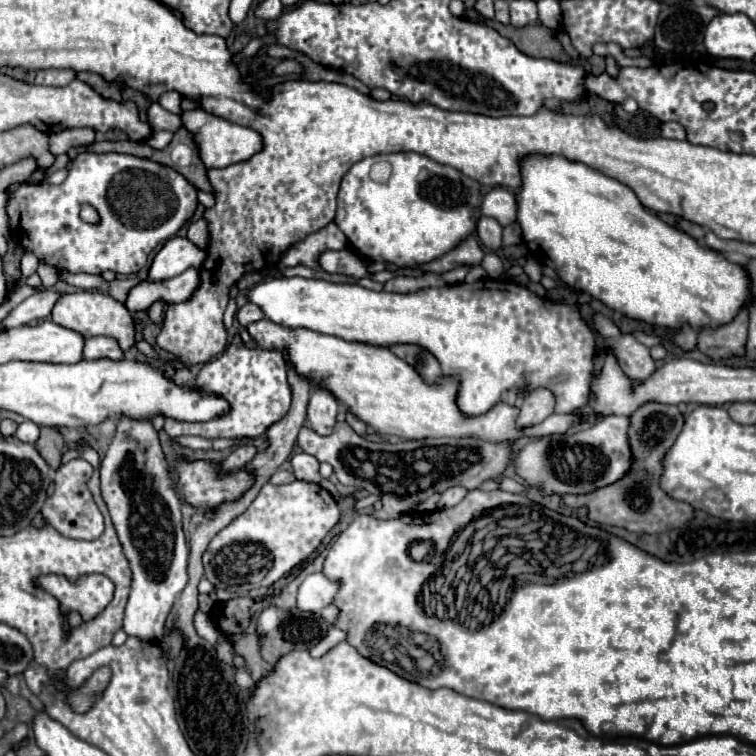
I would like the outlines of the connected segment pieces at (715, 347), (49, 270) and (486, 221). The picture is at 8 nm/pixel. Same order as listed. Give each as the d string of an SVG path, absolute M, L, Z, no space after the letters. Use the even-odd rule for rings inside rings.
M741 308L739 314L719 328L701 328L699 330L699 344L697 348L713 358L729 358L739 356L745 352L747 342L747 324L749 314L747 308Z
M41 264L41 282L43 282L43 288L53 286L57 282L57 270L53 266Z
M481 216L477 220L477 238L479 242L483 244L483 248L495 252L501 248L501 224L495 220L495 218L489 218L489 216Z

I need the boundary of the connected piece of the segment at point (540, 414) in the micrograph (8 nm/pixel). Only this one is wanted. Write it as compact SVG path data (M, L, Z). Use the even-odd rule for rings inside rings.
M535 388L527 394L523 406L521 406L521 416L519 416L519 428L525 426L533 426L541 420L545 420L555 406L555 394L551 394L551 390L547 388Z

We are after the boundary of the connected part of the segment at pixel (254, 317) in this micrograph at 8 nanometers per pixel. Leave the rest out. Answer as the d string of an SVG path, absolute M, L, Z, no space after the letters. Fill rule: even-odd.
M245 304L237 310L237 320L241 326L249 326L251 322L257 322L263 318L263 312L255 304Z

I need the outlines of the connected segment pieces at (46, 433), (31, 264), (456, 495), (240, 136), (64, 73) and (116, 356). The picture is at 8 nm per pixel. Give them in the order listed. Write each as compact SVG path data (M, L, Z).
M41 428L41 436L35 444L39 454L49 466L61 464L61 452L63 452L63 438L55 428Z
M29 252L23 254L23 258L21 258L21 274L23 274L23 278L37 272L37 266L39 266L39 260L33 254L29 254Z
M451 486L441 494L441 500L437 502L439 508L451 508L455 504L459 504L465 498L467 490L463 490L463 486Z
M193 110L183 112L183 126L195 134L195 140L201 150L201 160L207 168L227 168L235 162L245 162L259 150L263 150L263 138L255 134L255 130L247 126L239 126L233 122L227 122L223 118L215 118L213 114L207 114L205 110Z
M39 70L35 76L35 84L45 86L67 86L71 80L75 80L75 70Z
M95 336L89 338L85 342L85 358L87 360L99 360L99 358L107 358L107 360L121 360L123 358L123 350L117 344L115 338L109 336Z

